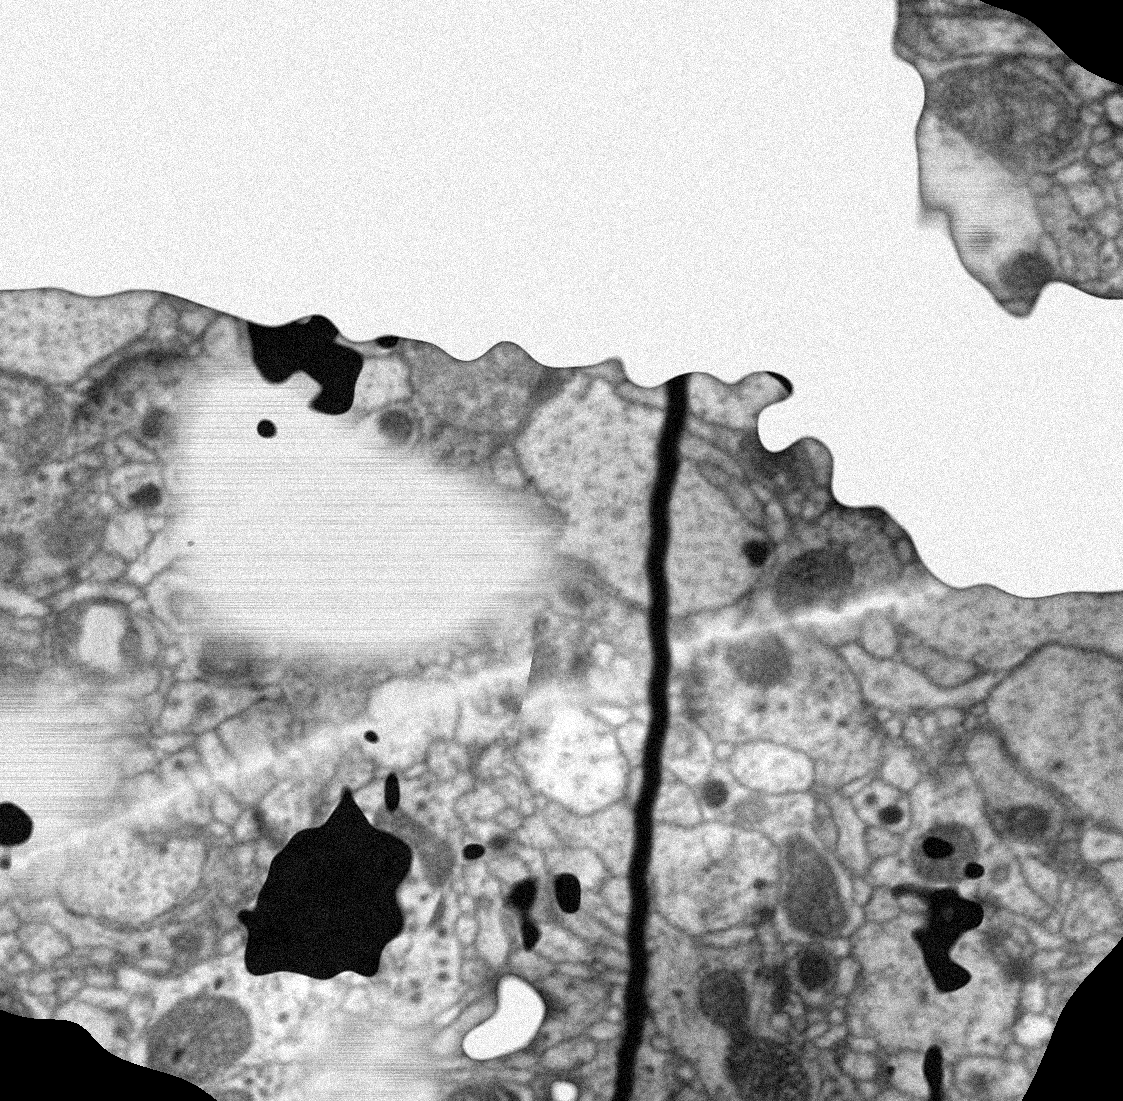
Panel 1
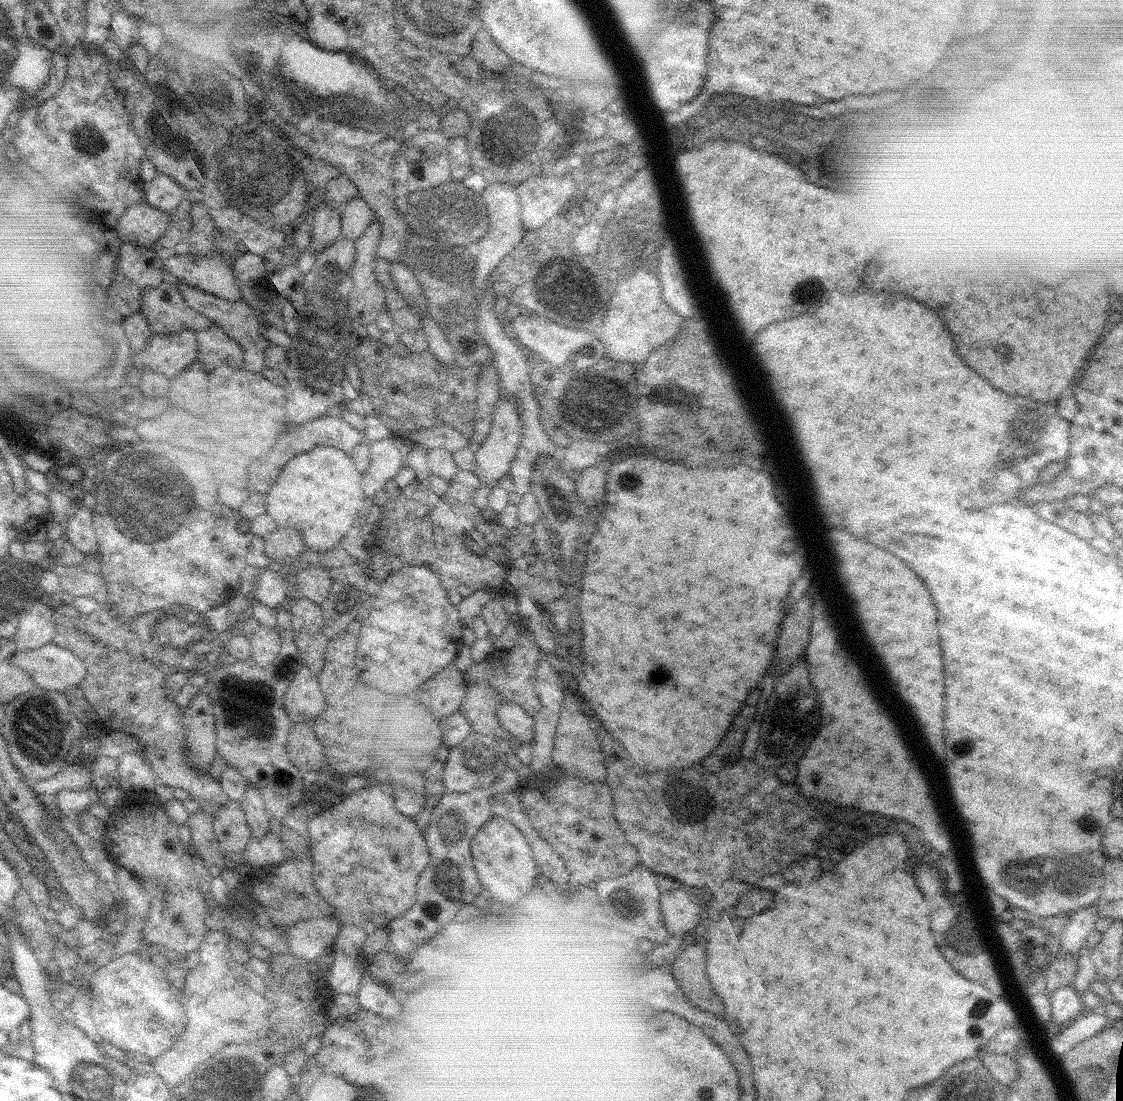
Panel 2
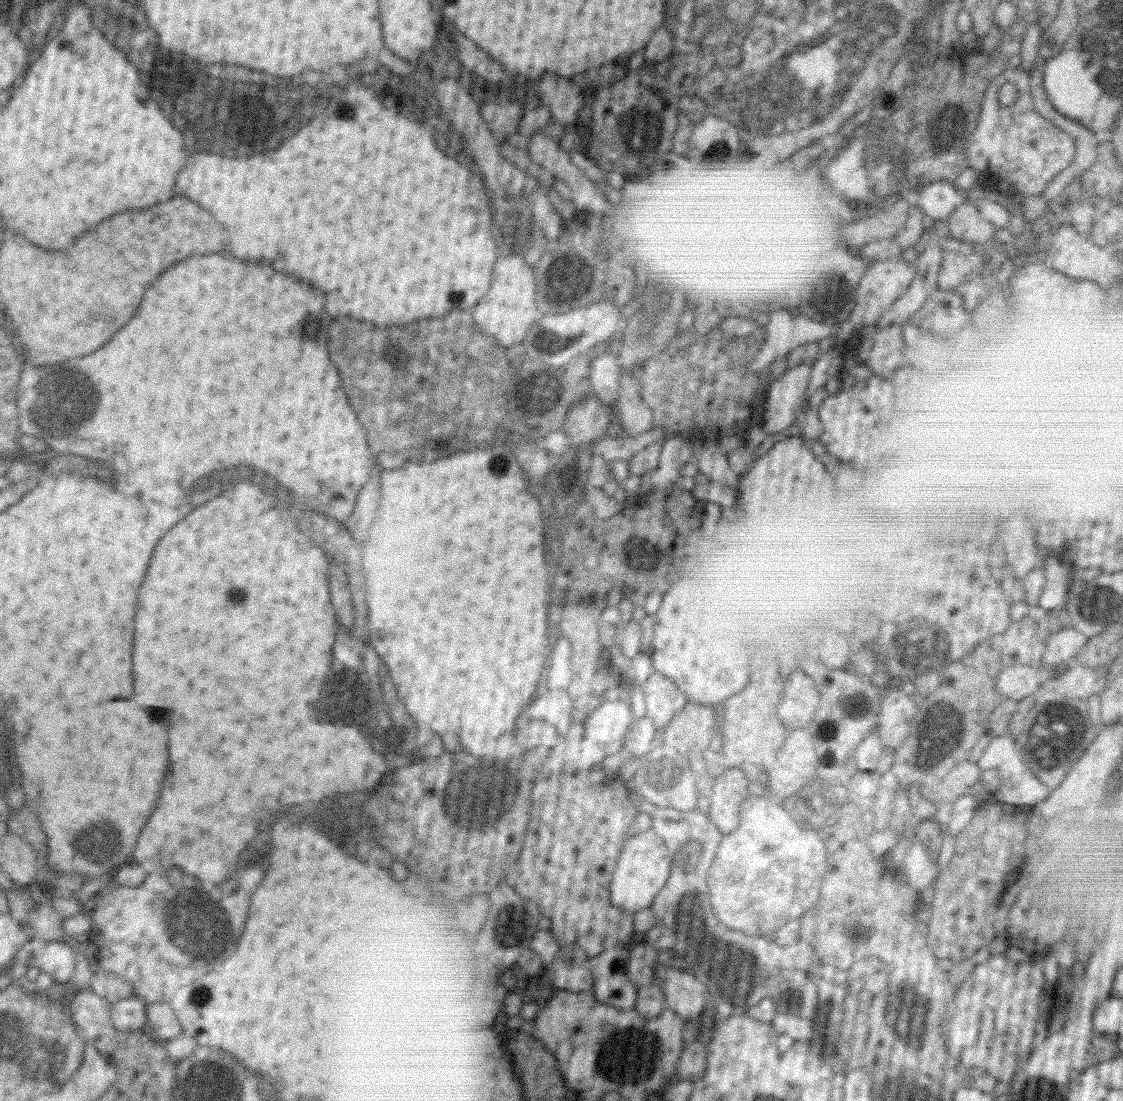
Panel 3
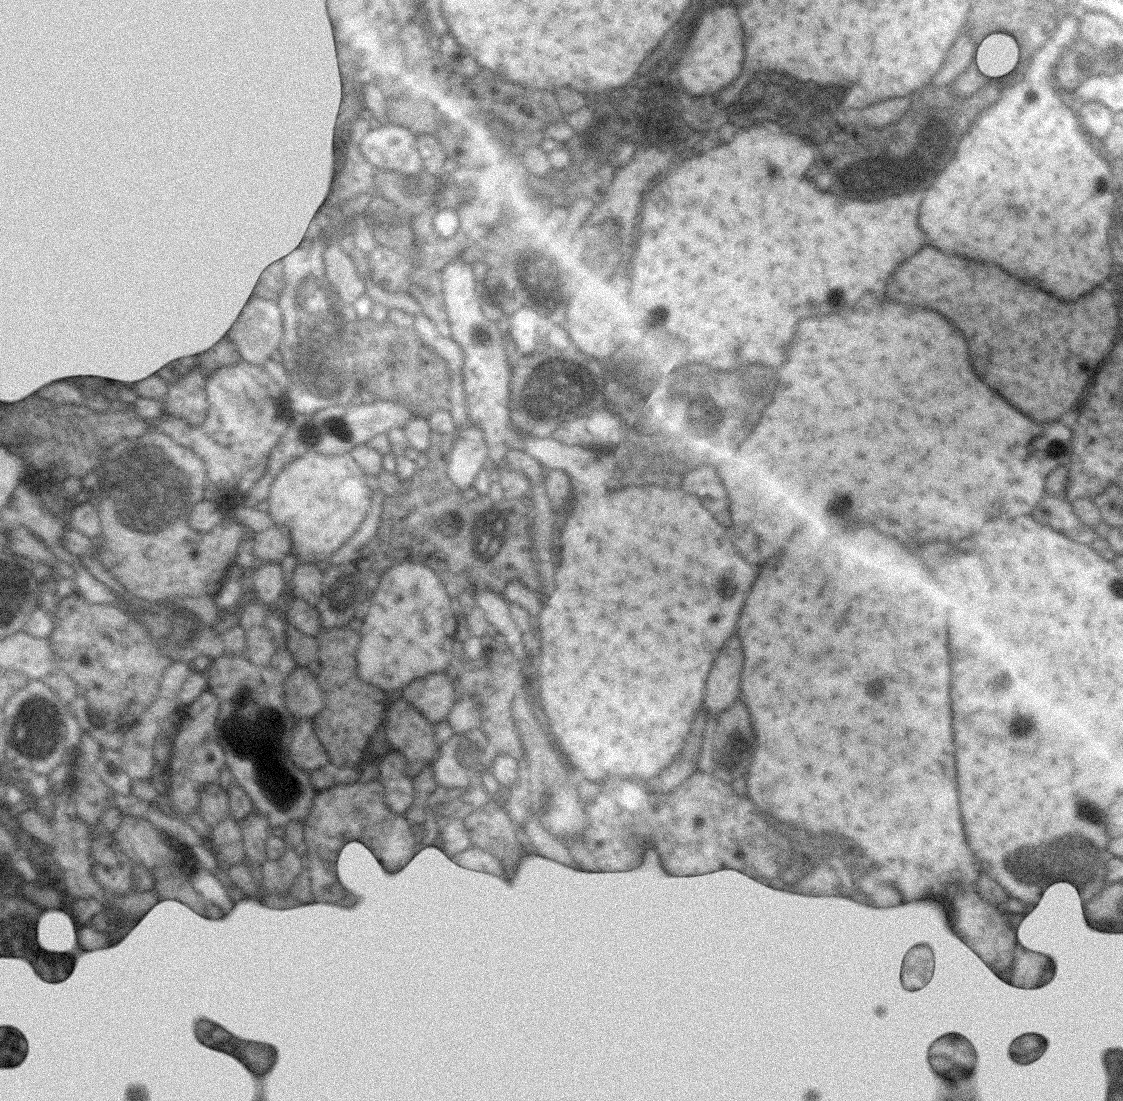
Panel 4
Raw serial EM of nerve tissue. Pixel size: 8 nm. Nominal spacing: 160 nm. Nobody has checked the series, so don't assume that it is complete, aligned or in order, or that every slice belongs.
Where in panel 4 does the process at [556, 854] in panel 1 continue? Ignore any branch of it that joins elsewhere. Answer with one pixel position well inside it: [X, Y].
[302, 699]

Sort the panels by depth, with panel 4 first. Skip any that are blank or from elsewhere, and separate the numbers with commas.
4, 2, 3, 1

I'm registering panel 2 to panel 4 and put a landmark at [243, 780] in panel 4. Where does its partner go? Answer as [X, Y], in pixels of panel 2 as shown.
[239, 787]

